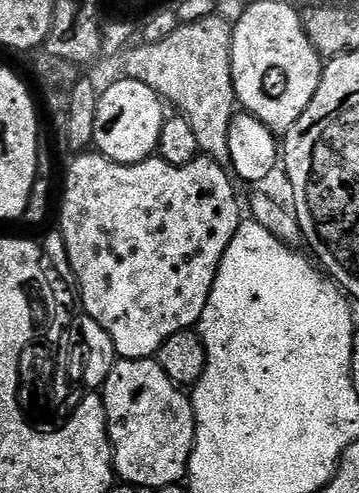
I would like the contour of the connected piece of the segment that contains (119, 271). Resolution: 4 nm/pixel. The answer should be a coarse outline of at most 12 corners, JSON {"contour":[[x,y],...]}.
{"contour":[[204,154],[65,172],[59,231],[120,359],[196,329],[243,222]]}

